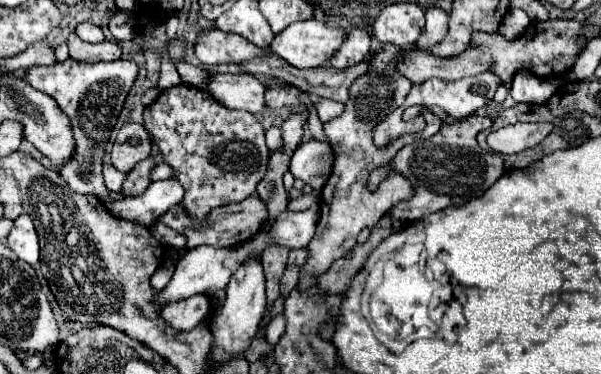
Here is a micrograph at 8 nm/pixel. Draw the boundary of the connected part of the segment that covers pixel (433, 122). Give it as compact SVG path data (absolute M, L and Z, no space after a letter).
M427 114L427 126L421 132L421 136L423 138L431 138L435 132L439 132L439 128L441 128L441 120L435 114Z

